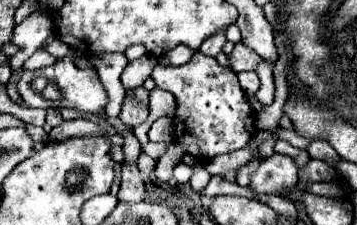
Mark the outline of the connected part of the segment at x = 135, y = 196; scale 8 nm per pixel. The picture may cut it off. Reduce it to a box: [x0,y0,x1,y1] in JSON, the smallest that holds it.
[117,163,145,203]

